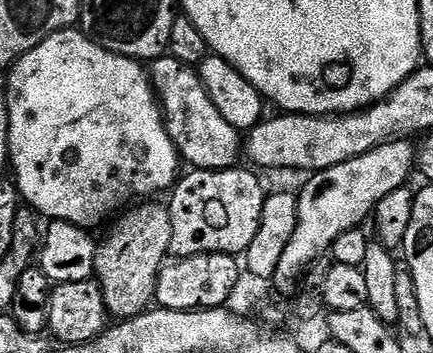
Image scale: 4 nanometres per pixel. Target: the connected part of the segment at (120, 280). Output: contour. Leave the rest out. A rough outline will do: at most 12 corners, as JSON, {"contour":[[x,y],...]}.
{"contour":[[138,203],[96,245],[117,320],[142,314],[173,238],[170,209]]}

